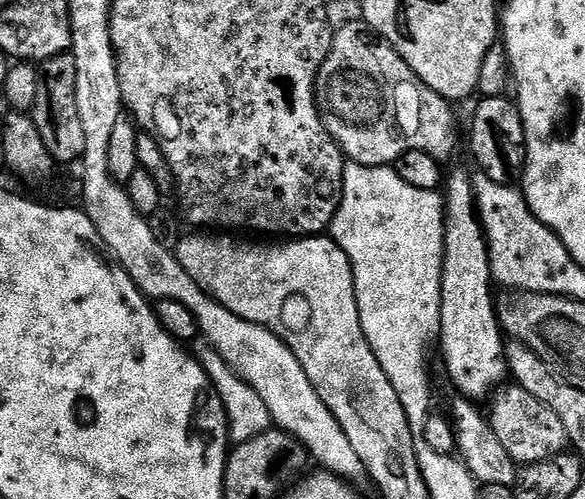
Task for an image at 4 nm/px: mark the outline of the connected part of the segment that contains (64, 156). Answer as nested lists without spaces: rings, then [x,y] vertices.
[[[72,52],[60,54],[40,63],[41,91],[37,97],[37,105],[31,113],[35,124],[39,128],[39,134],[43,136],[43,142],[47,144],[47,152],[51,152],[54,163],[73,162],[84,159],[87,136],[83,136],[83,120],[79,120],[79,100],[77,99],[77,69],[75,68],[75,56]]]

